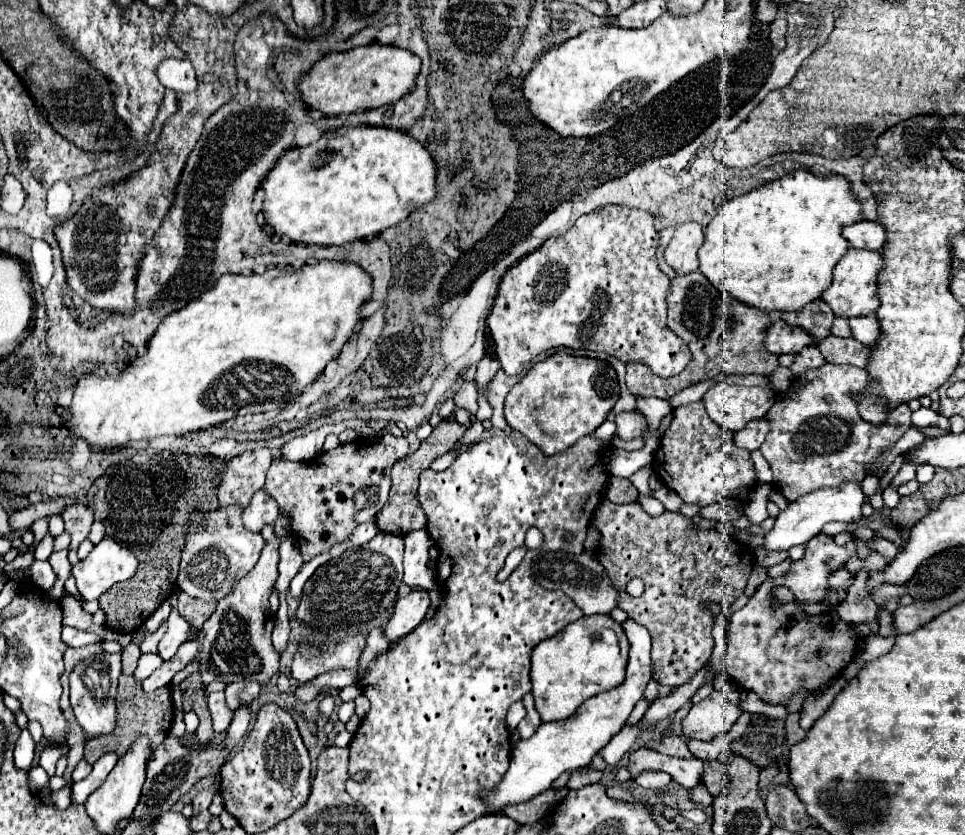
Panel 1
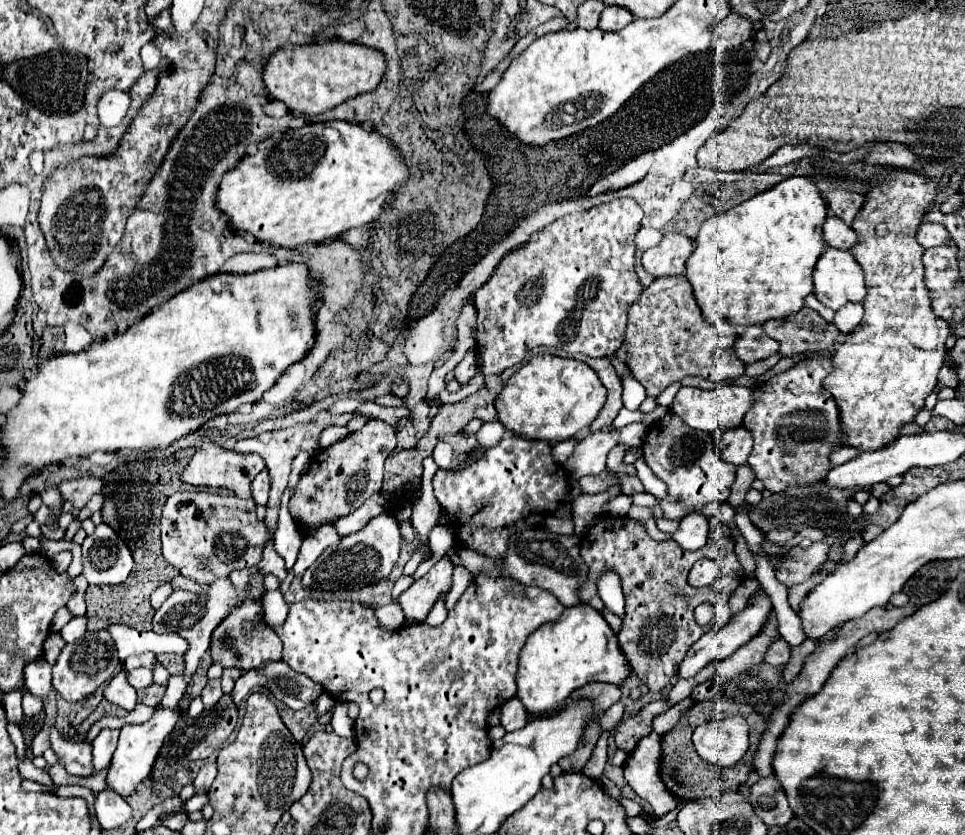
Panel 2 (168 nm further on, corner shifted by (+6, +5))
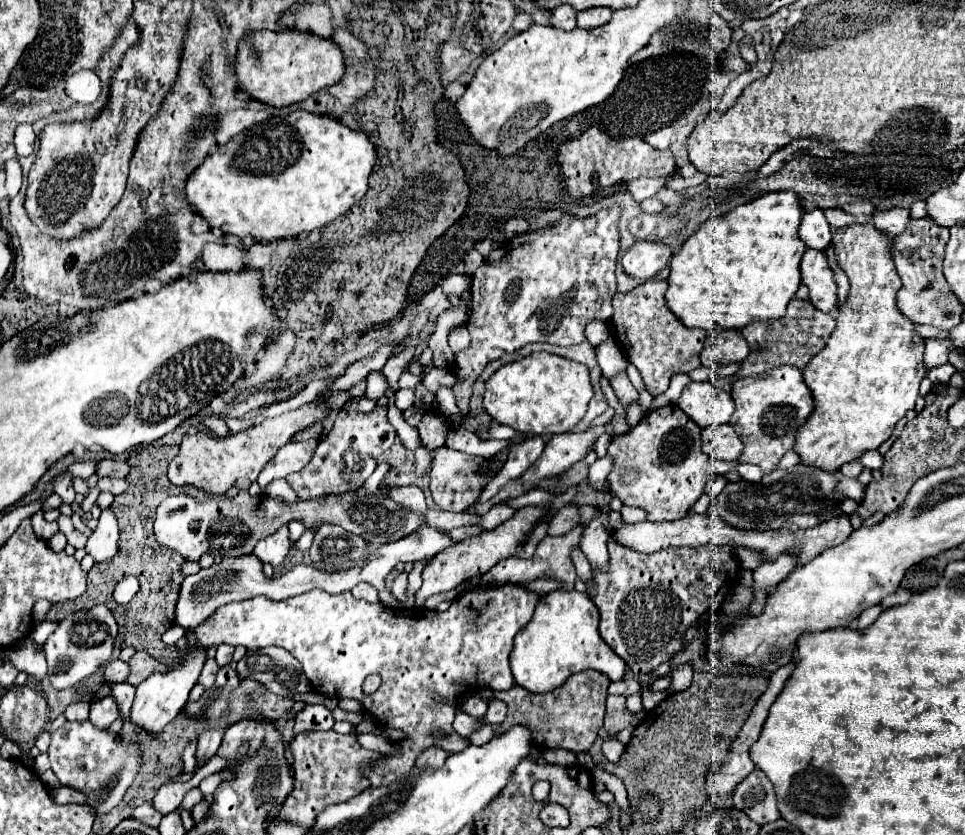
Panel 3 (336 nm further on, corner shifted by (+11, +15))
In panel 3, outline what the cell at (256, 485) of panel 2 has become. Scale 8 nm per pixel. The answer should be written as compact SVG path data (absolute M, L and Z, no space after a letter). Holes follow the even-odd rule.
M309 439L301 443L287 443L285 447L281 447L277 455L269 461L269 465L261 471L257 479L259 485L267 487L275 479L285 479L289 473L301 471L307 465L307 461L313 457L317 443L319 443L317 439Z

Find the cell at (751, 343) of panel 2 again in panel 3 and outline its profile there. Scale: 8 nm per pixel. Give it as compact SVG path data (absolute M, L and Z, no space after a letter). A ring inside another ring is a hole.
M717 333L709 339L709 351L701 353L701 361L707 367L717 365L729 365L739 363L743 357L749 355L749 345L745 345L745 339L739 333Z

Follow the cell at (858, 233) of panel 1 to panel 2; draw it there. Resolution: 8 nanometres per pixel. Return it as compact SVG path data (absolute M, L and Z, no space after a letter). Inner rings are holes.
M830 215L828 221L824 223L824 239L830 247L852 249L858 243L858 233L850 225L846 225L840 217Z

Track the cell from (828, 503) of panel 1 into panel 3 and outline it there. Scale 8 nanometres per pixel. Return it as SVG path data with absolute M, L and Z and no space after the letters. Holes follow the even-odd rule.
M869 451L869 453L863 453L861 463L863 463L865 467L869 467L869 469L881 469L883 457L879 455L879 451Z

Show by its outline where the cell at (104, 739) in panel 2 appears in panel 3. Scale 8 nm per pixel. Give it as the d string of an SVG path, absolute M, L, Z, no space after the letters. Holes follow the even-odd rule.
M113 695L95 699L91 703L89 721L93 721L93 725L97 725L99 729L107 729L117 719L117 715L119 715L119 709L117 709L117 701Z

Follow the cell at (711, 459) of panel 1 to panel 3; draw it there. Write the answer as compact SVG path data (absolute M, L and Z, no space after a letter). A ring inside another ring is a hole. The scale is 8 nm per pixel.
M677 405L661 407L643 417L629 435L611 441L607 455L613 459L613 469L607 475L611 495L619 497L627 507L643 509L647 521L677 521L685 517L713 477L709 473L711 457L705 457L701 449L701 427Z

